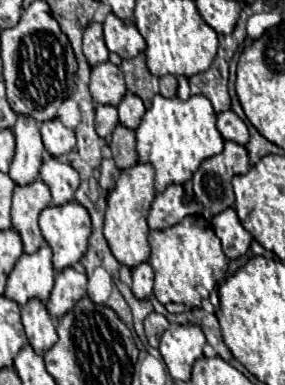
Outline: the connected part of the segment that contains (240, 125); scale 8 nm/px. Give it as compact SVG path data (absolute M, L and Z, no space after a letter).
M232 110L220 112L216 124L218 124L218 130L220 130L224 140L232 140L232 142L242 144L242 146L248 142L248 128L236 112L232 112Z

